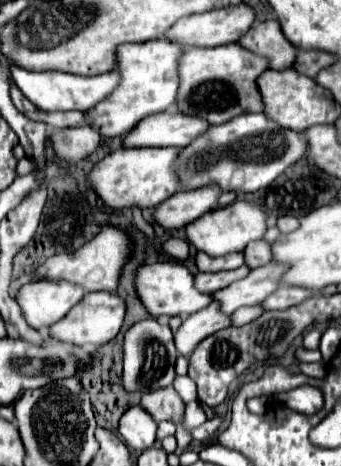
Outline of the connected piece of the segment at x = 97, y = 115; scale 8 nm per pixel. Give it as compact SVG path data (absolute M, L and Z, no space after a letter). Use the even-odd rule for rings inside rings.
M148 40L140 44L122 44L116 48L116 68L120 72L120 88L88 110L88 126L96 128L106 138L124 136L132 130L144 116L164 112L176 104L178 92L178 54L184 52L178 44L168 40Z

